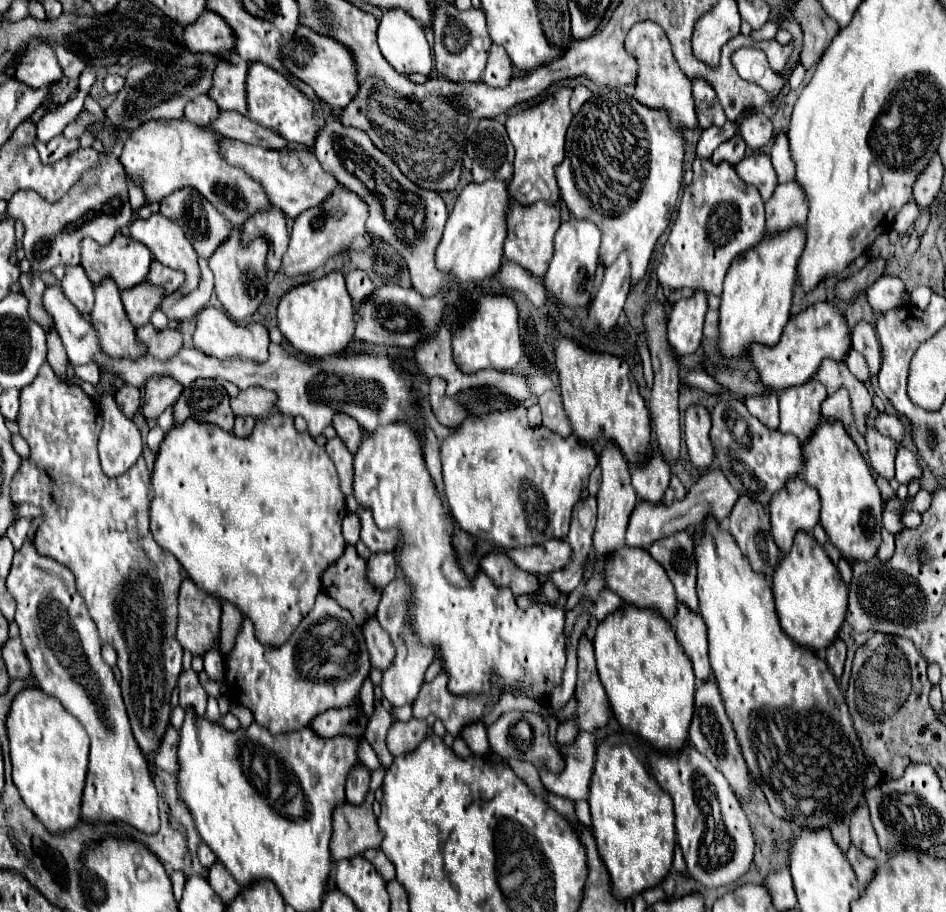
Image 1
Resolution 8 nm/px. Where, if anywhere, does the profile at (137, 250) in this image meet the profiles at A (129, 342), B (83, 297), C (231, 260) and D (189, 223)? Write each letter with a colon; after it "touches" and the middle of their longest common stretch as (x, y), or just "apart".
A: touches (110, 279)
B: touches (86, 274)
C: apart
D: apart

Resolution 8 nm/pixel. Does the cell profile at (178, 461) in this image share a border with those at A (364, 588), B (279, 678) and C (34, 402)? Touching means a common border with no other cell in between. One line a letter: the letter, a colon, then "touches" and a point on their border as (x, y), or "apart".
A: touches (331, 565)
B: touches (288, 636)
C: touches (152, 534)

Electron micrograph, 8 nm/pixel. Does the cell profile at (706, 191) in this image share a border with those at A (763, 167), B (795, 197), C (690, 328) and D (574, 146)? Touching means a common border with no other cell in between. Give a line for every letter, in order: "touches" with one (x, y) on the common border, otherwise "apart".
A: touches (749, 184)
B: touches (764, 217)
C: touches (701, 288)
D: touches (679, 194)

